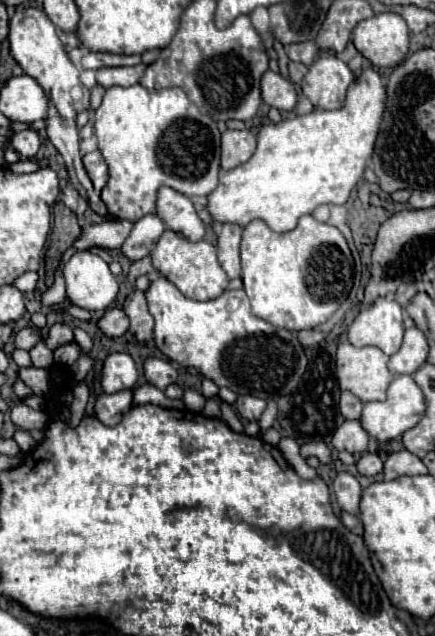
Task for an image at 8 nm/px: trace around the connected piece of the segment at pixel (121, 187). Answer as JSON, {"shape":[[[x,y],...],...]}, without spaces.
{"shape":[[[142,85],[108,87],[100,107],[96,109],[94,131],[98,137],[98,149],[110,167],[110,179],[102,189],[102,199],[108,205],[110,215],[116,219],[128,219],[134,223],[144,215],[154,213],[156,191],[162,185],[168,185],[186,197],[208,195],[218,185],[220,131],[216,121],[202,115],[180,87],[160,89],[160,93],[150,93]]]}

